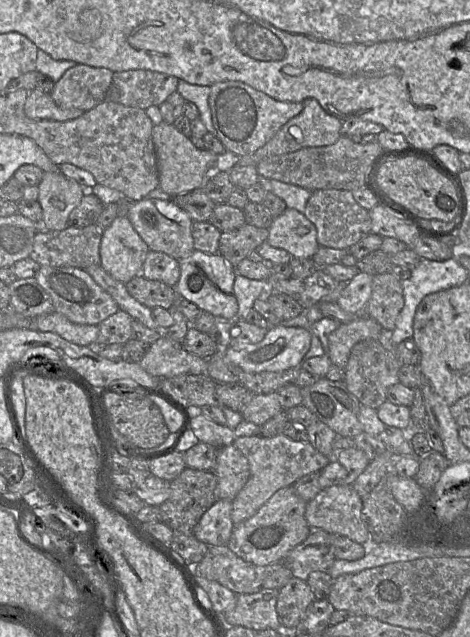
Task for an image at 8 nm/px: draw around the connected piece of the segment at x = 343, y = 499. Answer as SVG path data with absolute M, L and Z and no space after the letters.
M335 485L323 488L307 502L305 519L311 529L322 529L363 544L369 539L369 530L362 508L363 498L352 485Z

